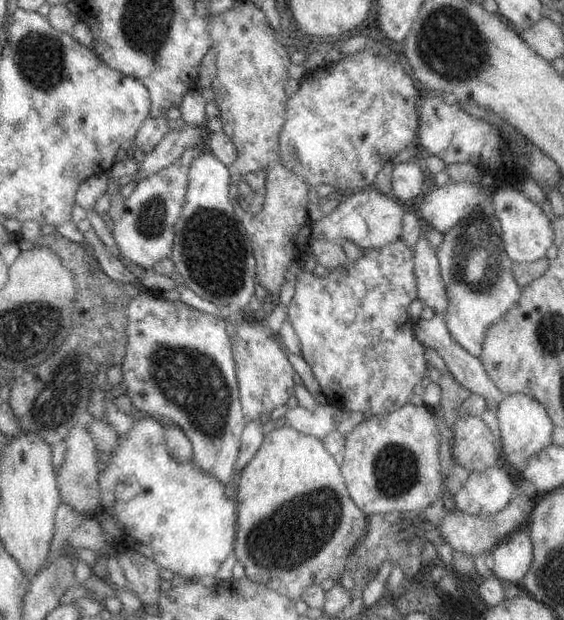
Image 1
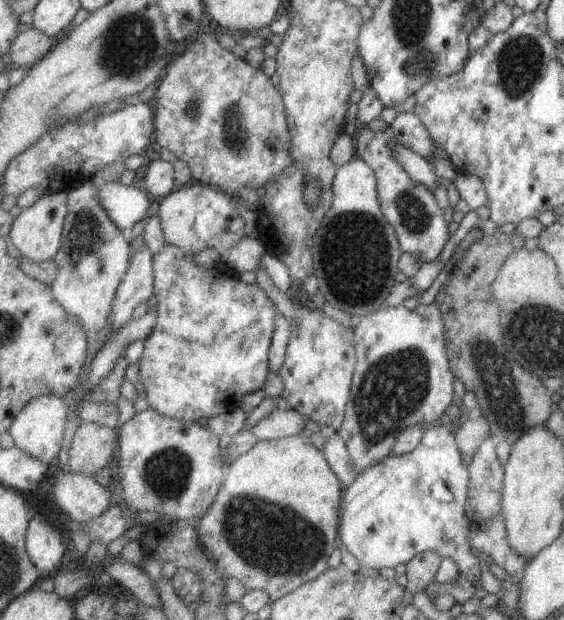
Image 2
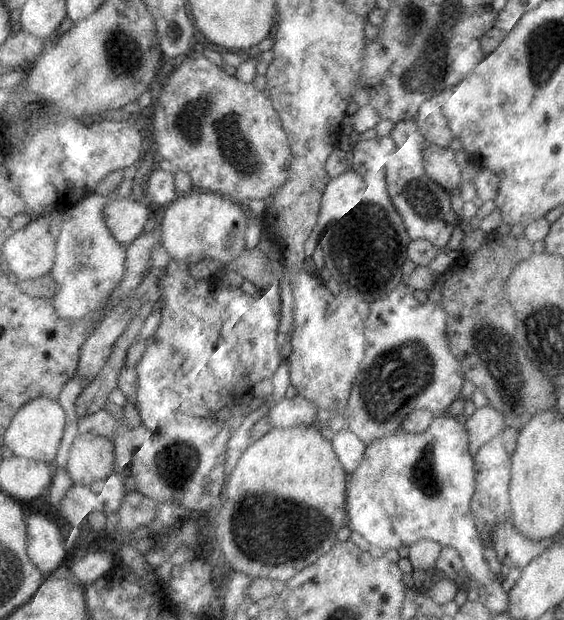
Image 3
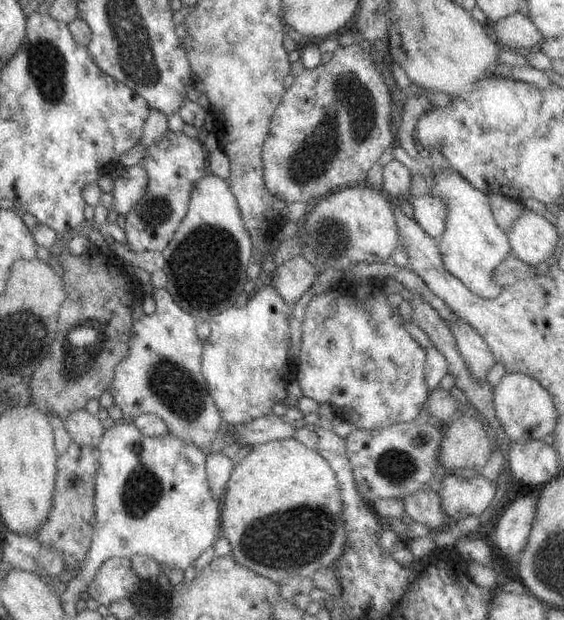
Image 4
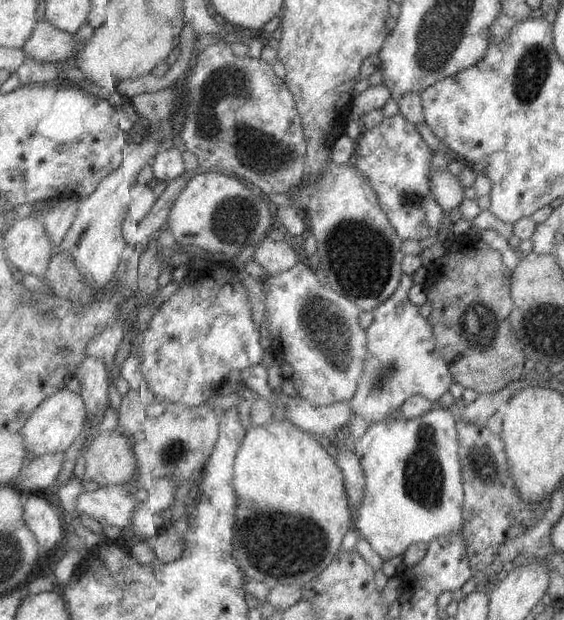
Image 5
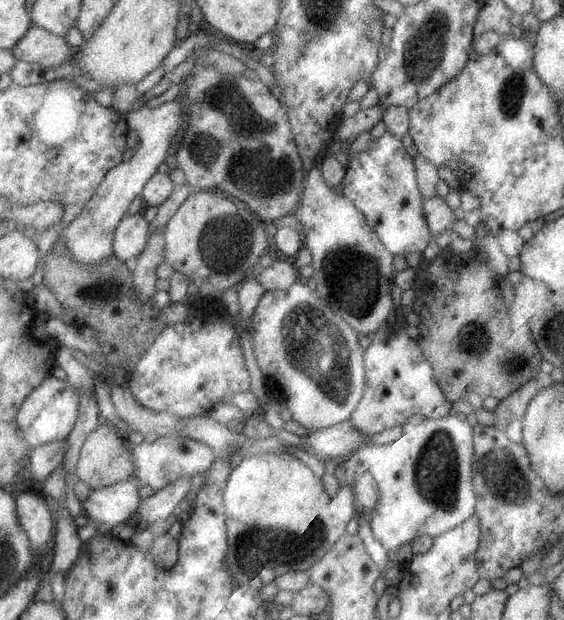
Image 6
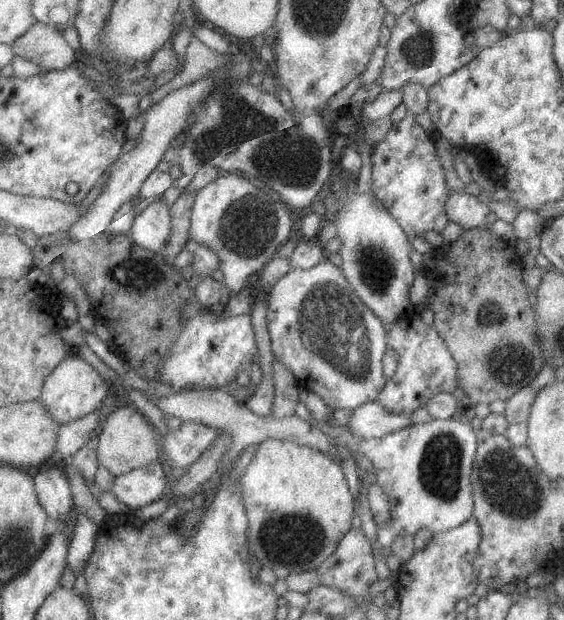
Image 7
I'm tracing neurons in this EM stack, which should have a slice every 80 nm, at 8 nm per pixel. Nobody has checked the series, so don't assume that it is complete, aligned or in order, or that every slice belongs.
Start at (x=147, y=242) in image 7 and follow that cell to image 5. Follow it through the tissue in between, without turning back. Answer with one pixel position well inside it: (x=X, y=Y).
(x=142, y=199)

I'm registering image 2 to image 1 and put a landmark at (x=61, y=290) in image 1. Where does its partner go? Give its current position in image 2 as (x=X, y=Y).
(x=502, y=289)

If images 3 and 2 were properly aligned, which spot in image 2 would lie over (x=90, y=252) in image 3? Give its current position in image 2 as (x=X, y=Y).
(x=95, y=237)

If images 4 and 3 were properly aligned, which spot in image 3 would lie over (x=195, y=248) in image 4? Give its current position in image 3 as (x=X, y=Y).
(x=375, y=229)

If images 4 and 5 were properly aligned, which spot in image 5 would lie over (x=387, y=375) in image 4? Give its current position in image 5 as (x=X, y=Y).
(x=177, y=349)

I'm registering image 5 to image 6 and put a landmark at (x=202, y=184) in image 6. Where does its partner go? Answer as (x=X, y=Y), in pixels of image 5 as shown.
(x=213, y=163)

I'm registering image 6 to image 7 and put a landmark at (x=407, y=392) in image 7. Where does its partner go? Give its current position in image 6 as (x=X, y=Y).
(x=386, y=408)

